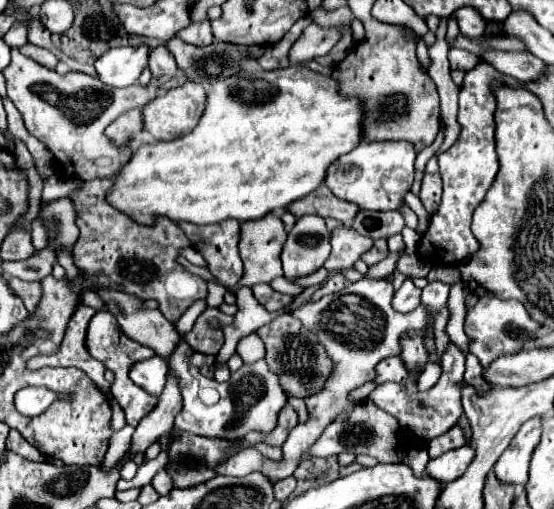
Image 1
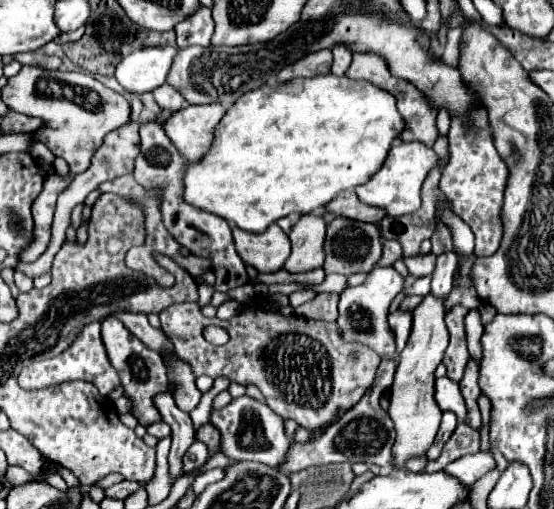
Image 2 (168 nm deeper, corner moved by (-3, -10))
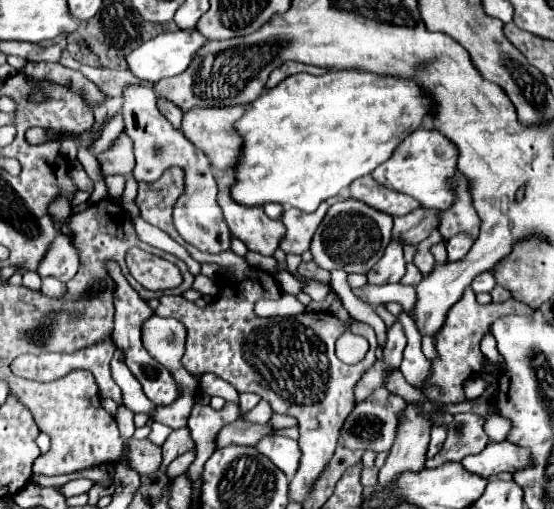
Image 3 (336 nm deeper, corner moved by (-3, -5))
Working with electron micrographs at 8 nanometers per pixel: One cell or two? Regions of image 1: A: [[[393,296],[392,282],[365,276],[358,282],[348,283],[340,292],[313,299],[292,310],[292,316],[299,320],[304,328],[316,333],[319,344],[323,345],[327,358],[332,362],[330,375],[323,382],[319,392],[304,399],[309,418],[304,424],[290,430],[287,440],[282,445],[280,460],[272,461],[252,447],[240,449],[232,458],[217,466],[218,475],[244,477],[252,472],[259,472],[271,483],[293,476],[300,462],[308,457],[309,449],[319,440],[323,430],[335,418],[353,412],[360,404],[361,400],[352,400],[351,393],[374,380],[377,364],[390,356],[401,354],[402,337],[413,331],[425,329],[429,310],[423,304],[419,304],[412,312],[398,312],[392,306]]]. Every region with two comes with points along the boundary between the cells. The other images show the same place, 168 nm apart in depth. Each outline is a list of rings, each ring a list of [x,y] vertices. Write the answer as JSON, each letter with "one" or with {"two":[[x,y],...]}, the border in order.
{"A":"one"}

